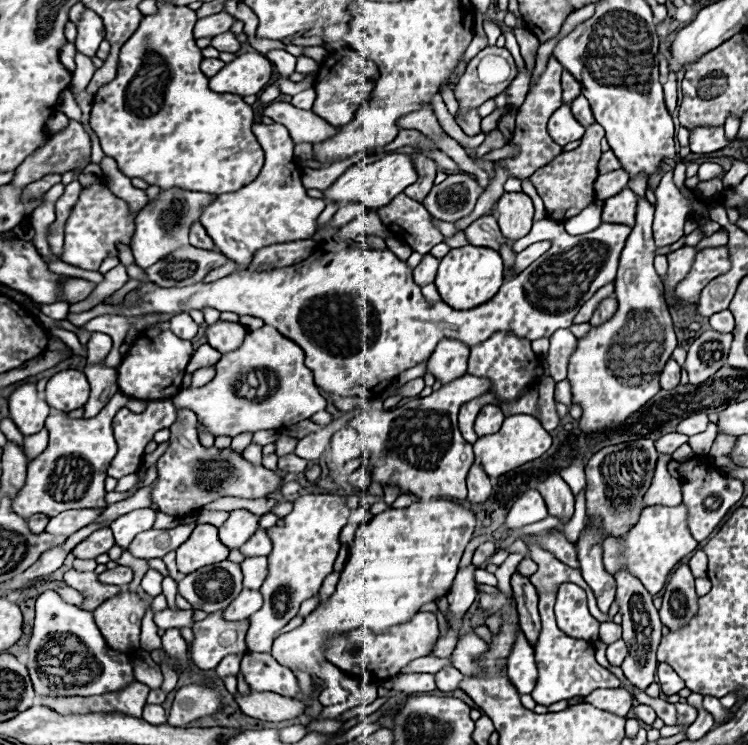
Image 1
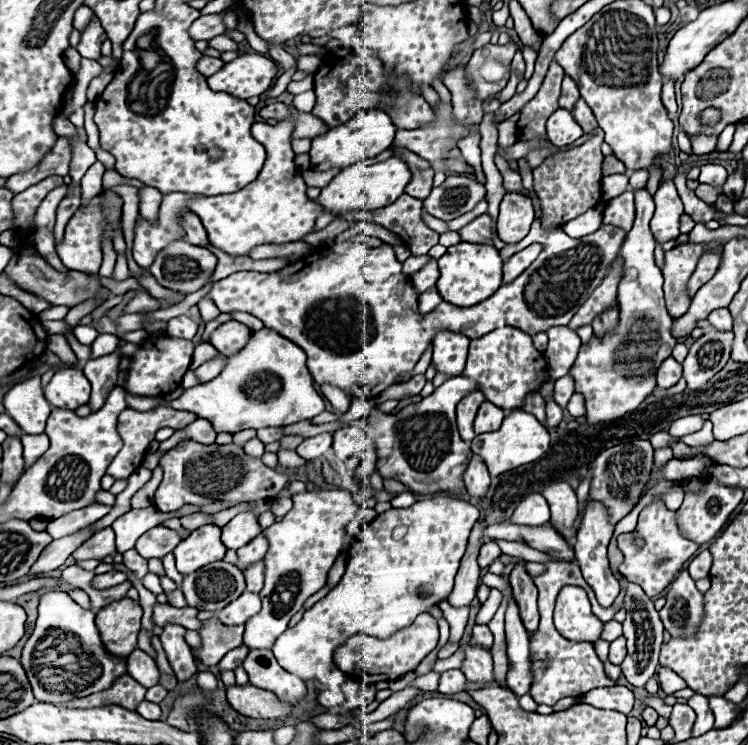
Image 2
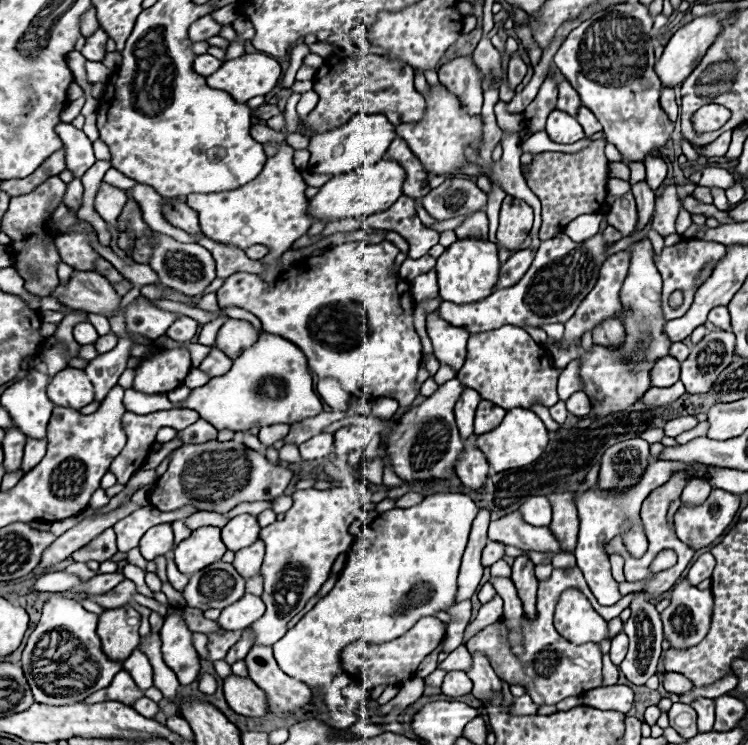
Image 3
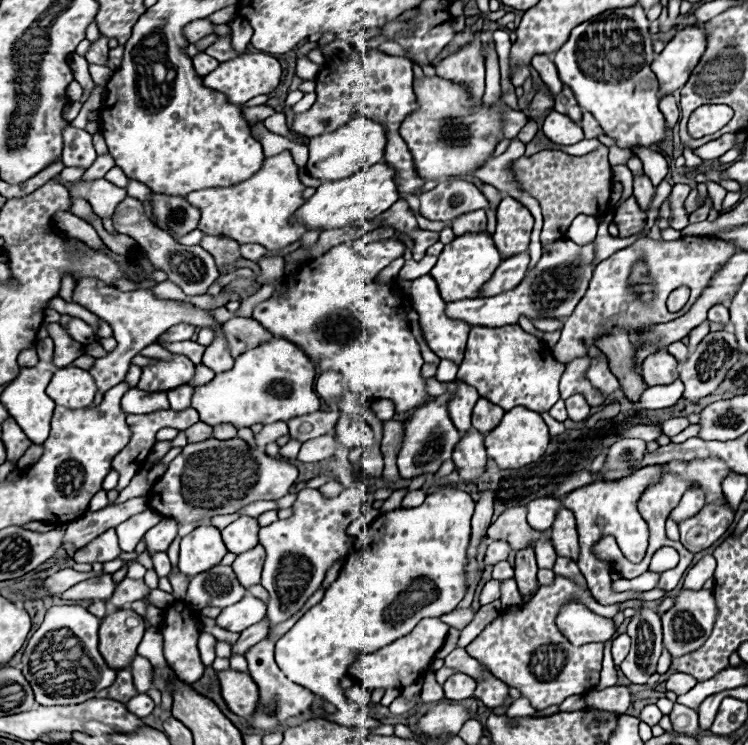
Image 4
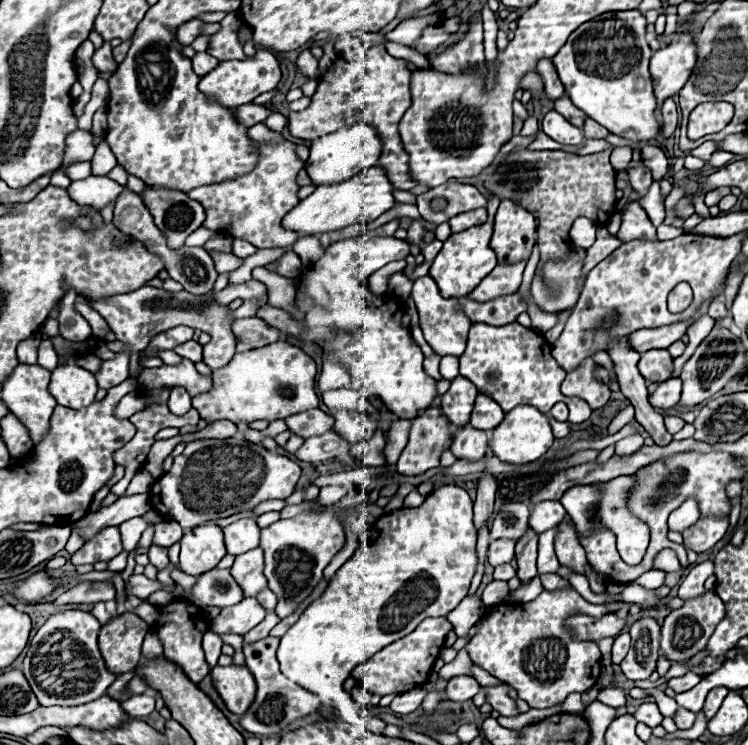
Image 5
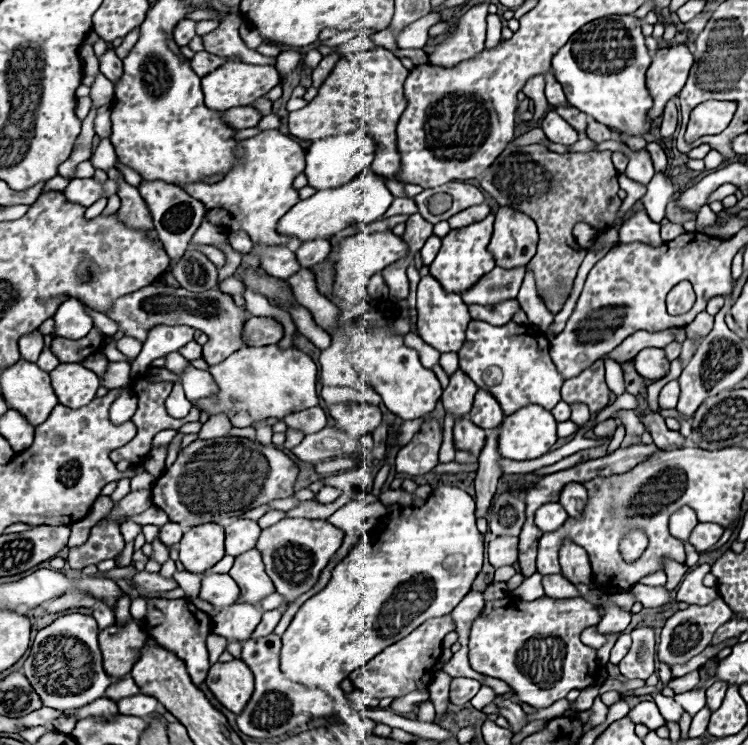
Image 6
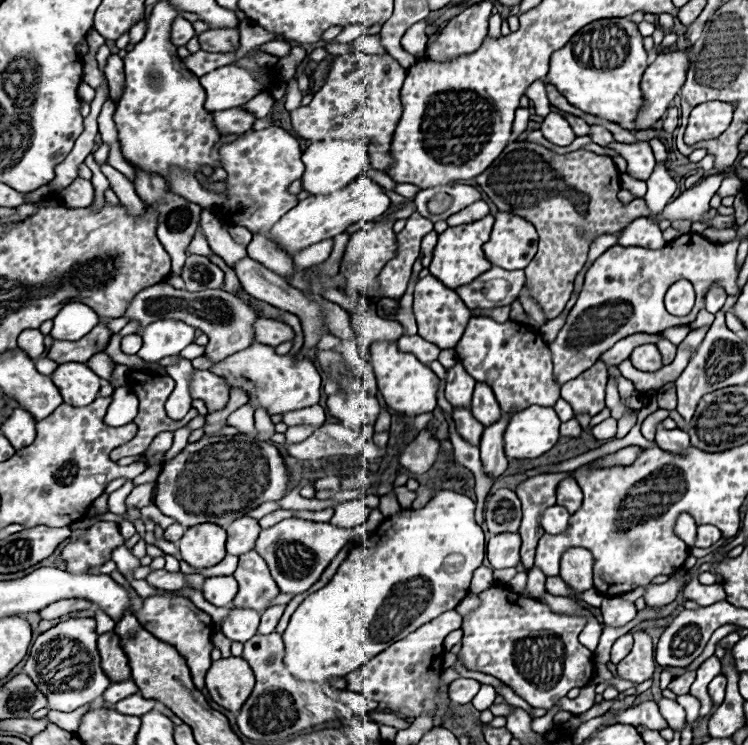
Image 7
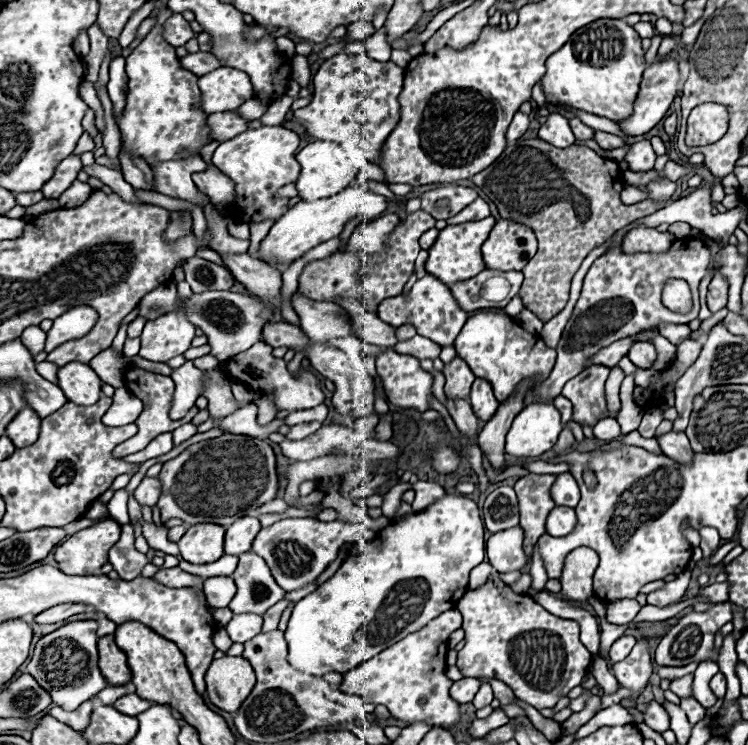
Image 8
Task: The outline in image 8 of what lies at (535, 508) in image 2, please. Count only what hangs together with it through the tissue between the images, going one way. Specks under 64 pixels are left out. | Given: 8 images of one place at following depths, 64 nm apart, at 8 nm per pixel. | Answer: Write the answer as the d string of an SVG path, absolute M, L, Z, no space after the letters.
M556 506L550 510L546 518L546 532L550 536L566 536L574 530L574 524L576 524L574 510L566 506Z

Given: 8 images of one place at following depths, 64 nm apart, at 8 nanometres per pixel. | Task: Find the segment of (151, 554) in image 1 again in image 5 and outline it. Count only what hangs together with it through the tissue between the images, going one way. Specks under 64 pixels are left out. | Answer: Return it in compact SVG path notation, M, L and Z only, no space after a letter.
M174 520L154 524L152 544L162 546L162 548L168 548L168 546L172 546L174 542L178 542L180 538L182 538L182 528L180 528L180 526L178 526Z

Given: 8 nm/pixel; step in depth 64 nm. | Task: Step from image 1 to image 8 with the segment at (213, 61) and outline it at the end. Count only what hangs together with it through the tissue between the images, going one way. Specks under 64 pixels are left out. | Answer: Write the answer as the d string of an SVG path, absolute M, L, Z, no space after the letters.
M196 52L196 54L188 54L184 58L180 58L182 66L190 72L194 72L196 76L204 76L212 70L216 70L220 66L220 60L216 60L216 56L212 52Z

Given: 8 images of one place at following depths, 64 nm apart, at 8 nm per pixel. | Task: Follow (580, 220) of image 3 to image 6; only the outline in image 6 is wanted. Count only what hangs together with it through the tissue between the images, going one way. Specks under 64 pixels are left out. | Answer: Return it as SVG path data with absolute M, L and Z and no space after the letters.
M578 222L574 226L572 234L576 236L576 242L580 242L582 248L590 248L594 244L594 238L596 238L596 230L590 224L584 224L584 222Z

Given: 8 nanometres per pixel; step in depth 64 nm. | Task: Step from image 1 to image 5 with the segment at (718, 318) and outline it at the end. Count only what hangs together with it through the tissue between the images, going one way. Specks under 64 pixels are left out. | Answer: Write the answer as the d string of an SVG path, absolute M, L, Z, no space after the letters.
M714 298L714 302L708 308L708 316L714 318L714 320L718 320L718 318L726 318L726 314L728 314L728 310L726 310L722 298Z

